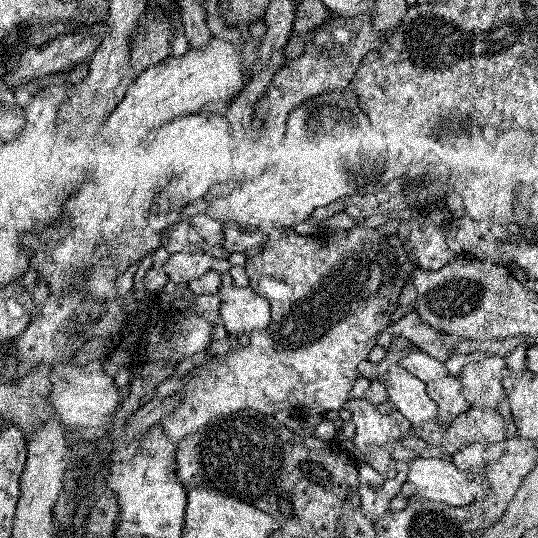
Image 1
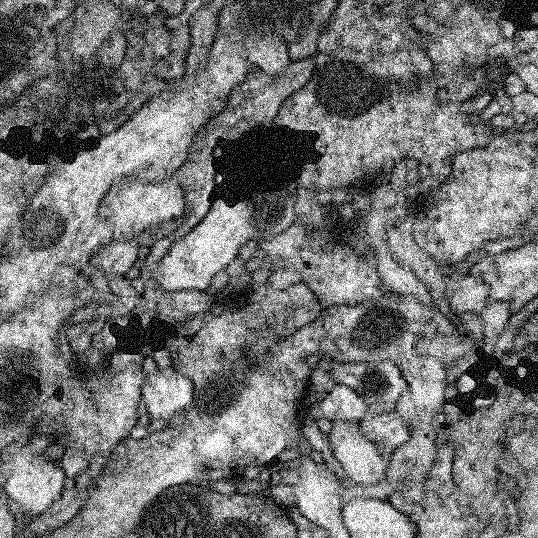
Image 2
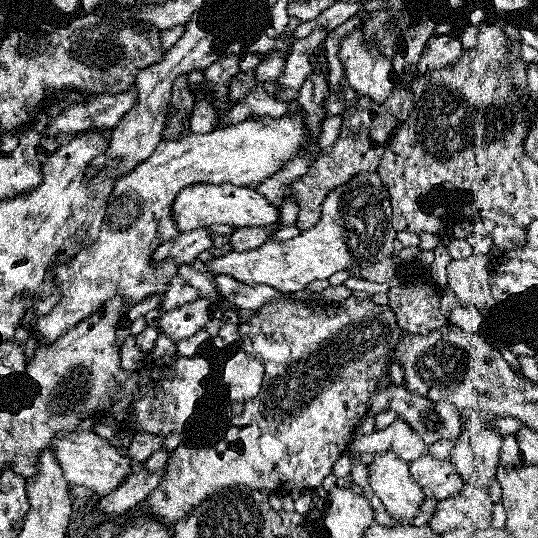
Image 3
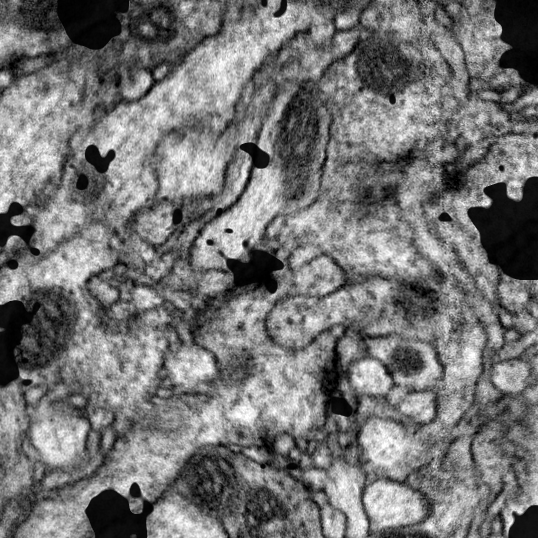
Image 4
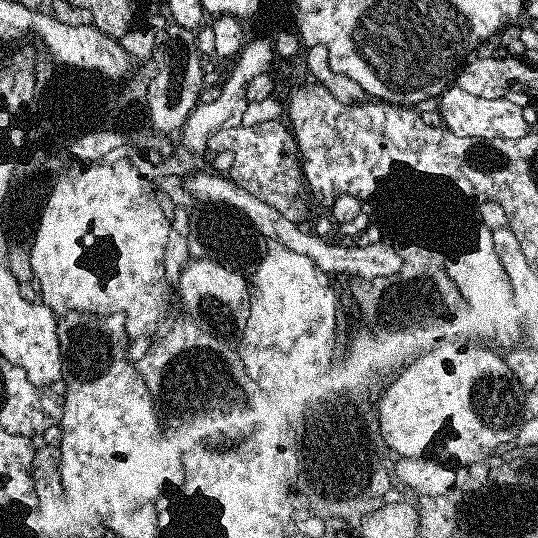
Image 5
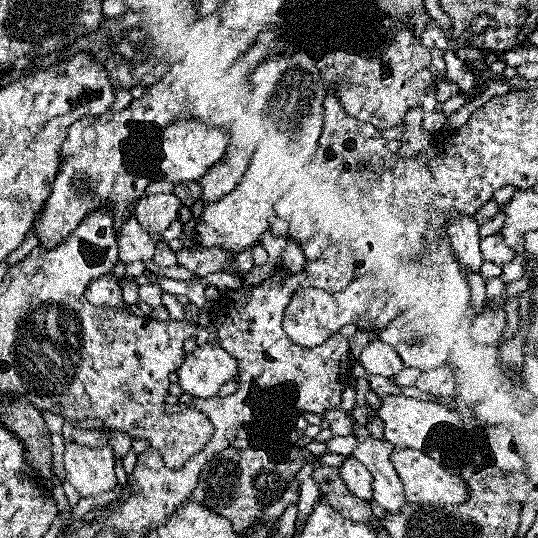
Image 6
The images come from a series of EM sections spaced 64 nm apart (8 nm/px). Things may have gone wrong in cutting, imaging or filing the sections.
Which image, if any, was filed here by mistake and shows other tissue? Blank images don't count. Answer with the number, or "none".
5

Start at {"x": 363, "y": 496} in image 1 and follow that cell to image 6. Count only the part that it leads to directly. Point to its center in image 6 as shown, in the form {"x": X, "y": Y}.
{"x": 356, "y": 476}

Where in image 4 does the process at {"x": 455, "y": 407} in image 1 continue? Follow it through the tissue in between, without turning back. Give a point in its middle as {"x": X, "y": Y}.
{"x": 422, "y": 405}

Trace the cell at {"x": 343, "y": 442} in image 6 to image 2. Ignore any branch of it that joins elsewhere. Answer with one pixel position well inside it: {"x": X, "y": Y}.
{"x": 283, "y": 495}

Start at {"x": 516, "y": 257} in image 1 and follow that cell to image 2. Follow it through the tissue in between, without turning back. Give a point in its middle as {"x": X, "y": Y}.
{"x": 468, "y": 297}

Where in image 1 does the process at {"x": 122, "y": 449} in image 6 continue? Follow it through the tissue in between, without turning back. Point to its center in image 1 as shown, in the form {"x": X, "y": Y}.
{"x": 155, "y": 373}

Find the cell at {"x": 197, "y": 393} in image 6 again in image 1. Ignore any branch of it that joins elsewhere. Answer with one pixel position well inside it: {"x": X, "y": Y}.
{"x": 242, "y": 309}

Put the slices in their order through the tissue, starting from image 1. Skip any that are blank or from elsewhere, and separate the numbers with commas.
1, 3, 2, 4, 6

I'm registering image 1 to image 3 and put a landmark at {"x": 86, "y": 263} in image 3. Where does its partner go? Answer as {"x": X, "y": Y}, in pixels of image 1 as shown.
{"x": 94, "y": 196}

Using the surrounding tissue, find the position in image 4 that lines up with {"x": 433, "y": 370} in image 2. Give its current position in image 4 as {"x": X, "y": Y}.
{"x": 470, "y": 357}

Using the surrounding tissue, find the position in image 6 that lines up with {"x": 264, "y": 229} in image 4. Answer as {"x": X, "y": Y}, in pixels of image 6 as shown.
{"x": 271, "y": 211}

